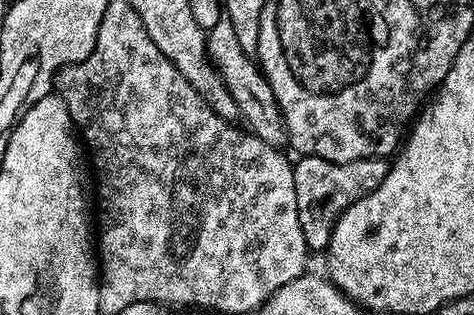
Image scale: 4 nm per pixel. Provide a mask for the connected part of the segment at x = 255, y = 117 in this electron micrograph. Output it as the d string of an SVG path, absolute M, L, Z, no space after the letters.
M231 21L216 22L206 34L208 56L213 66L220 72L220 78L226 84L232 99L236 102L239 117L248 121L247 129L266 144L277 148L288 146L288 129L276 103L270 84L264 79L264 73L254 61L253 55L248 54L238 44L238 36L234 34Z

